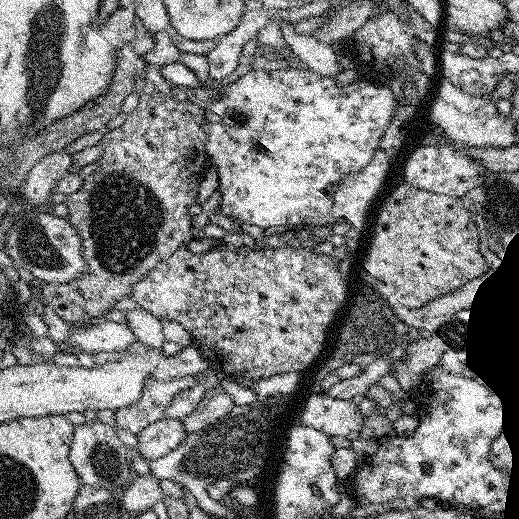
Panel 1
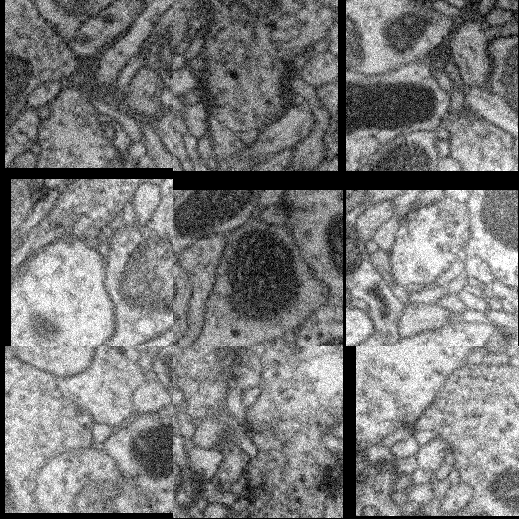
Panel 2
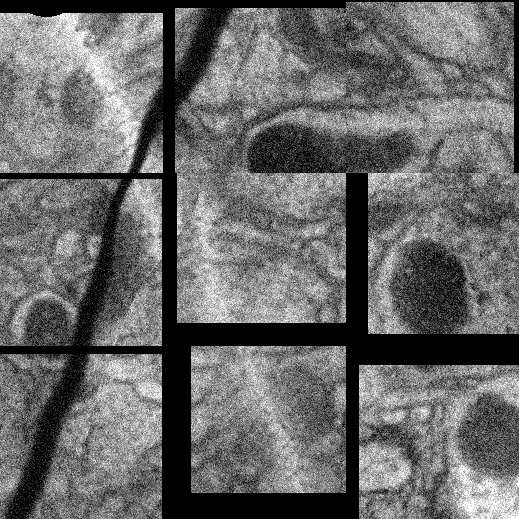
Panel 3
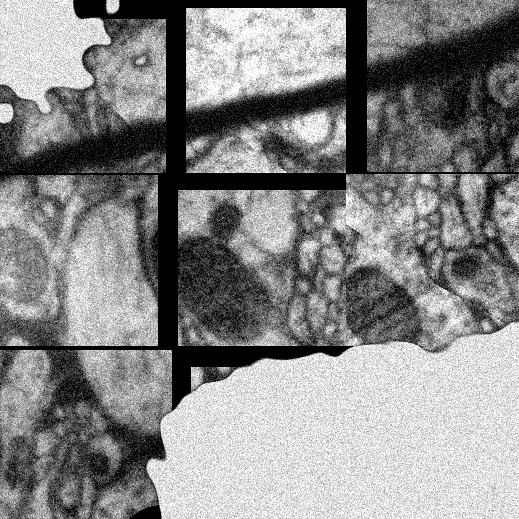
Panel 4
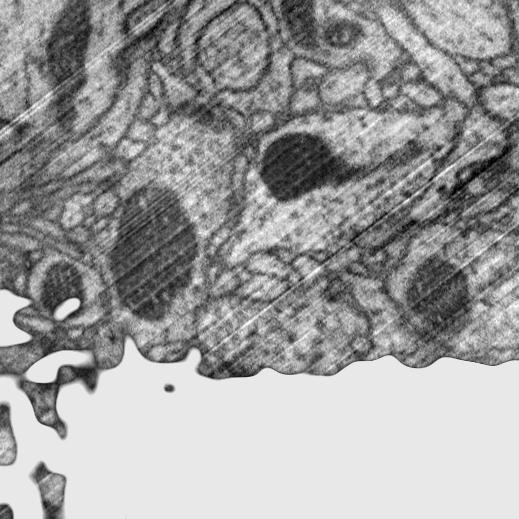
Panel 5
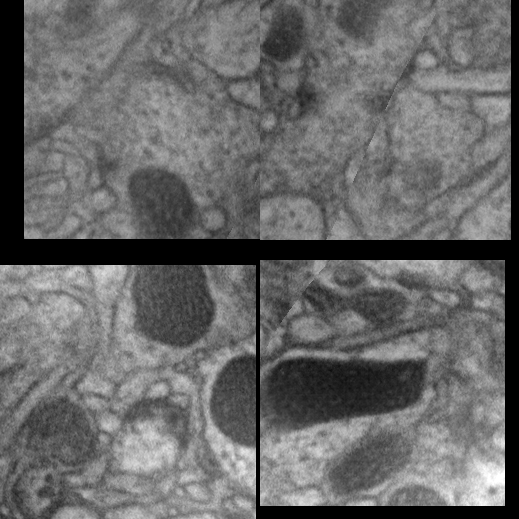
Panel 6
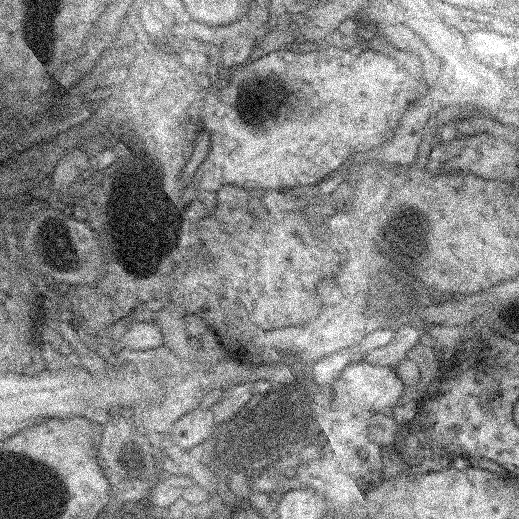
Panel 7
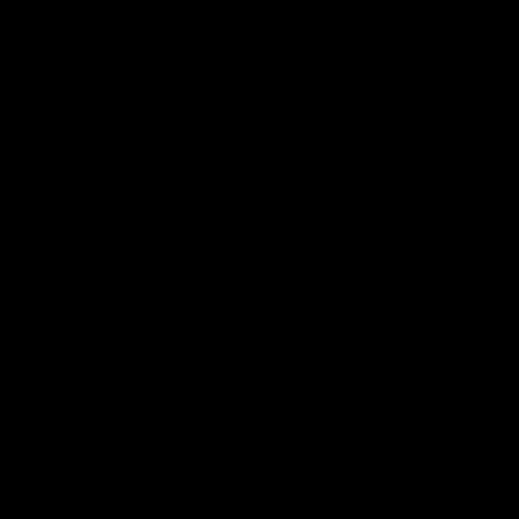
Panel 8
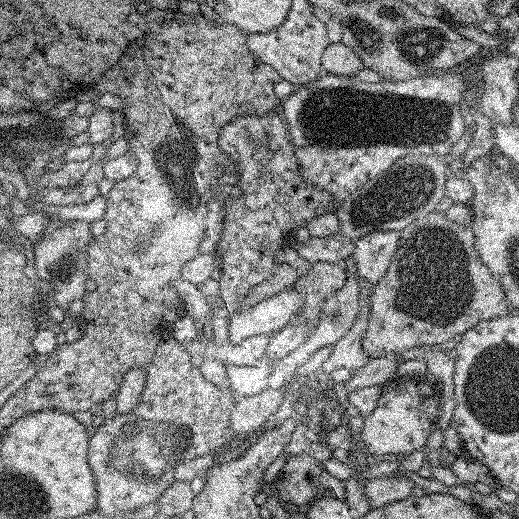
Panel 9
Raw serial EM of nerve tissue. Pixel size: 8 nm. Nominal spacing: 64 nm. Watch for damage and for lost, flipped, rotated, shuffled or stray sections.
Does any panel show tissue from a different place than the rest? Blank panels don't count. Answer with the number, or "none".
4

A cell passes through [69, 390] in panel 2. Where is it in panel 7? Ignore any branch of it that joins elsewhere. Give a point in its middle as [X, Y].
[257, 21]

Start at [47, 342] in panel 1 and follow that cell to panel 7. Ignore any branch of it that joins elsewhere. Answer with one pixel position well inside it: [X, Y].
[142, 335]

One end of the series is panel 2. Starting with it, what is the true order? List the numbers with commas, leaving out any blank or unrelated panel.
2, 9, 6, 3, 5, 7, 1

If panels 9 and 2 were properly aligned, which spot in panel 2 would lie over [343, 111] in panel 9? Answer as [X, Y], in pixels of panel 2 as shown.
[163, 445]

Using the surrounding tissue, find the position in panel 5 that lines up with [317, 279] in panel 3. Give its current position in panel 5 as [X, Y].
[347, 310]

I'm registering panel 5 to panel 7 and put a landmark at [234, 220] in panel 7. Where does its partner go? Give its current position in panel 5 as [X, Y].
[267, 286]

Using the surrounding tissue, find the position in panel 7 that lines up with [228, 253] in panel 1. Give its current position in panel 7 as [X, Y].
[223, 217]

